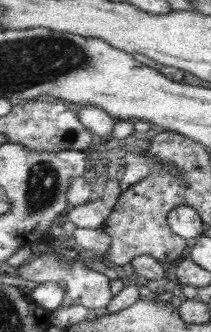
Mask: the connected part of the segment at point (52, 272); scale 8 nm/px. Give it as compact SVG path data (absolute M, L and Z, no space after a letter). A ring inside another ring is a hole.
M62 250L50 251L45 255L39 255L26 265L17 267L20 277L32 282L58 282L64 286L65 294L68 295L75 304L80 304L84 308L104 308L113 297L110 291L110 279L98 271L94 271L84 263L79 261L67 261L74 253Z

